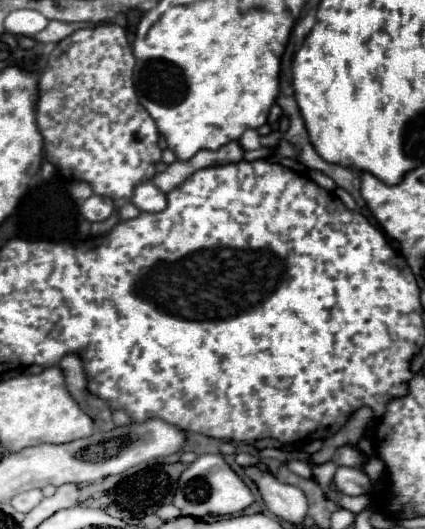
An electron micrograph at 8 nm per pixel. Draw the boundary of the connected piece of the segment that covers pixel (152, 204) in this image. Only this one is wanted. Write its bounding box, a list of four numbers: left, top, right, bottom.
[131,180,167,212]

